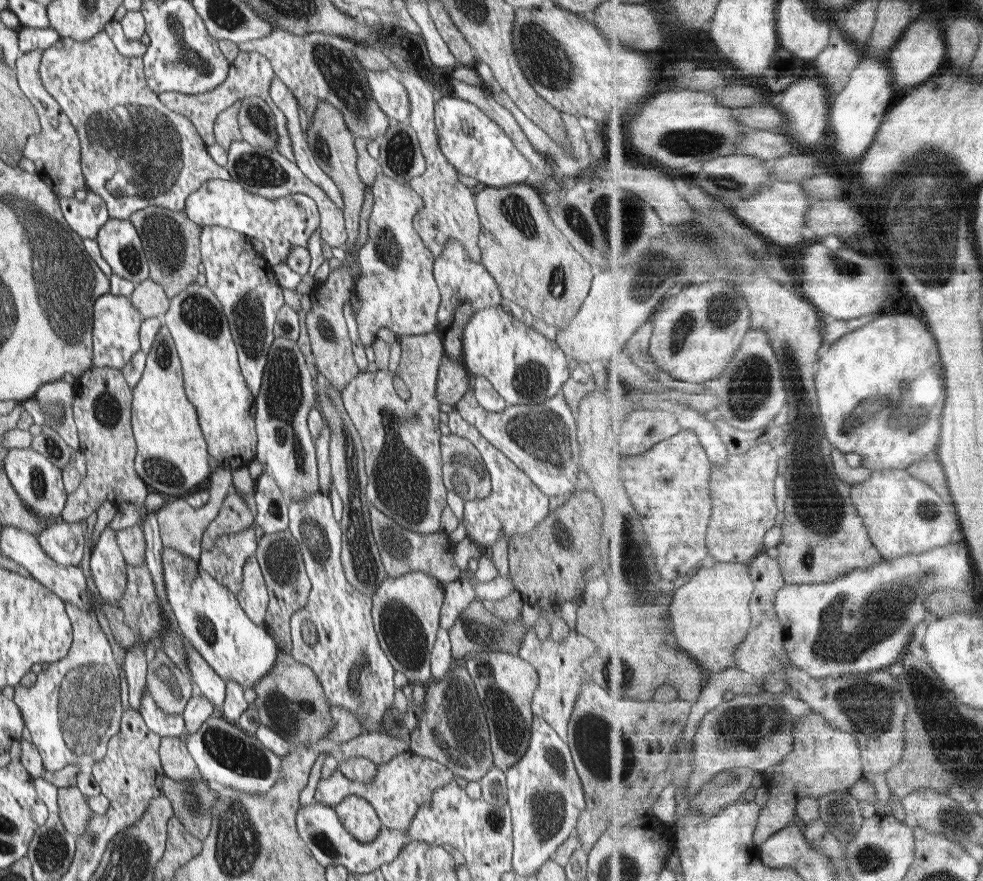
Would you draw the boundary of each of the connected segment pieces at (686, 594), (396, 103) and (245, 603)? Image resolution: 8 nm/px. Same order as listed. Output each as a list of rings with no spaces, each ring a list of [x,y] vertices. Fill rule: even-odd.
[[[722,562],[702,567],[696,578],[682,585],[674,600],[678,644],[714,673],[737,666],[735,654],[753,625],[752,603],[757,586],[750,563]]]
[[[367,70],[367,81],[374,100],[397,124],[409,120],[411,104],[408,91],[399,78],[389,70]]]
[[[255,555],[246,558],[243,568],[242,588],[236,598],[243,612],[258,626],[264,626],[269,594],[265,580]]]

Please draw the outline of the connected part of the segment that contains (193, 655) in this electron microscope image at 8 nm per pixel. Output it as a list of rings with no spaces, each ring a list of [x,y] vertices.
[[[186,644],[187,653],[189,654],[187,660],[187,667],[189,668],[190,680],[194,681],[198,686],[198,692],[203,694],[216,708],[217,714],[222,712],[220,708],[224,706],[224,699],[226,698],[226,681],[220,678],[214,669],[200,656],[200,653],[194,649],[190,644]]]

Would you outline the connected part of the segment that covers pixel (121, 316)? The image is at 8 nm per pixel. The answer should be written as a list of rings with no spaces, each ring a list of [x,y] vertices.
[[[109,292],[99,296],[93,306],[93,366],[98,368],[116,368],[120,370],[126,367],[128,361],[140,351],[139,331],[143,319],[141,312],[131,303],[130,297],[116,296]]]

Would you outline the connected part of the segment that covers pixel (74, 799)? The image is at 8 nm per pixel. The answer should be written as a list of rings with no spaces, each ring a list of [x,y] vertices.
[[[77,786],[59,788],[58,814],[66,831],[74,836],[86,833],[88,819],[94,815],[86,800]]]

